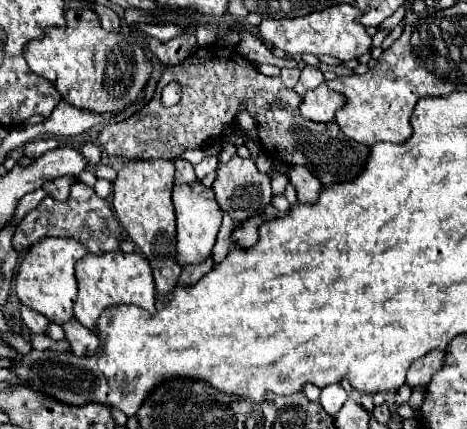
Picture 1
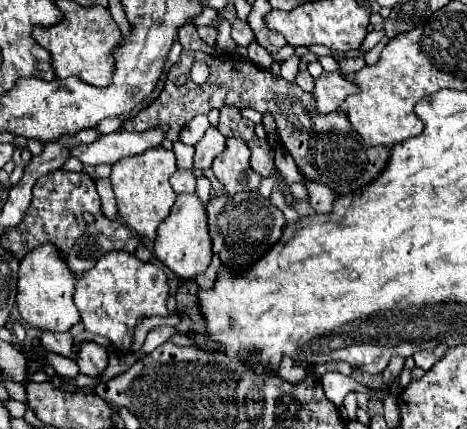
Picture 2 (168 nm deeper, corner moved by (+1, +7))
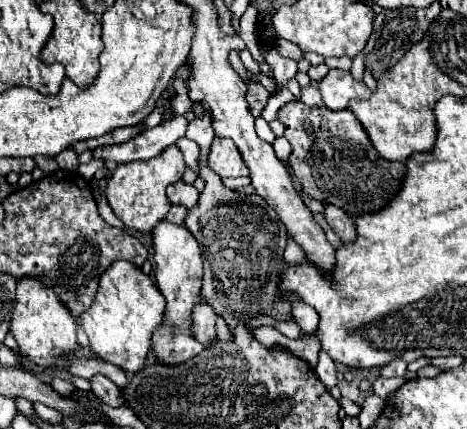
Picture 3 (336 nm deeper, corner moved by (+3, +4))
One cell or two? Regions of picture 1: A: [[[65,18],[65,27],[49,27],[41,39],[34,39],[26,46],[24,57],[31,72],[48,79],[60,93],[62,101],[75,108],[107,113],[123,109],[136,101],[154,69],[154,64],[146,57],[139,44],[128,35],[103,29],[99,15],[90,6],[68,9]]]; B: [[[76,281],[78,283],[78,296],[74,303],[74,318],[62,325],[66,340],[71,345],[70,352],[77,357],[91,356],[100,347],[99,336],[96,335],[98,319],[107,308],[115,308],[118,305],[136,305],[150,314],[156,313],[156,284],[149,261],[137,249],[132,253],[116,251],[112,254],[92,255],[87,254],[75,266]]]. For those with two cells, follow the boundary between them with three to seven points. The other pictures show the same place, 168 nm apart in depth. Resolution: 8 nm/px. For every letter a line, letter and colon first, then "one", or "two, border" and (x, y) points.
A: one
B: two, border (73, 318), (76, 318), (95, 332)

